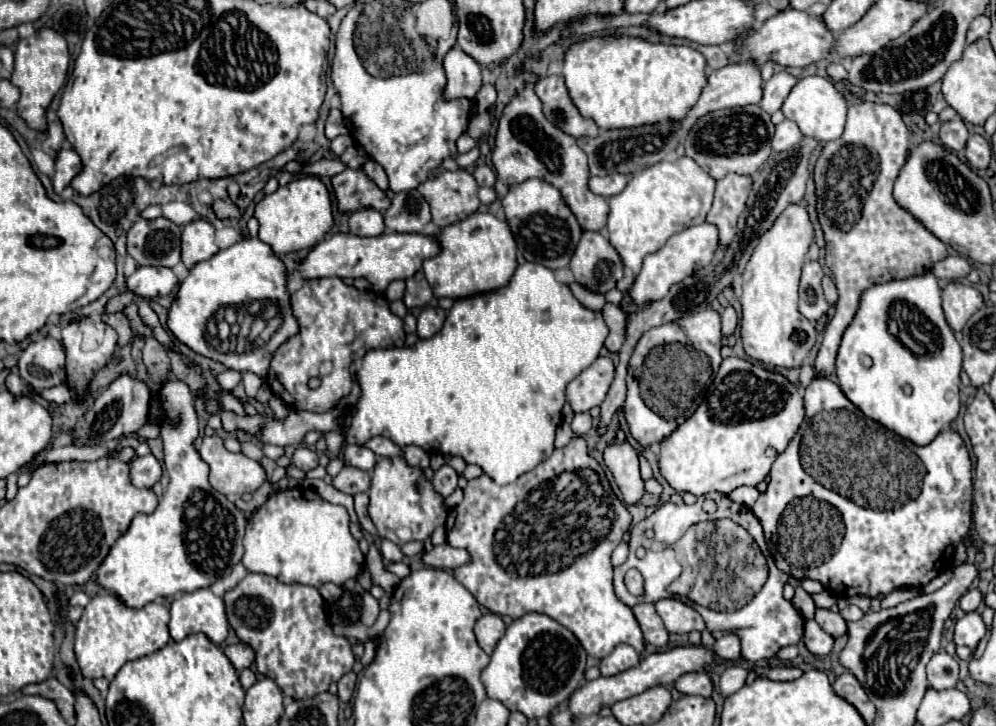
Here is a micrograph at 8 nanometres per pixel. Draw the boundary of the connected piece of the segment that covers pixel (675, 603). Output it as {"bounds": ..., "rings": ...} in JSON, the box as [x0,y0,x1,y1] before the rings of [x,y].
{"bounds":[656,598,706,634],"rings":[[[666,598],[666,600],[656,602],[656,612],[662,618],[668,632],[688,634],[690,630],[702,632],[706,628],[702,616],[698,616],[698,612],[692,606],[676,598]]]}

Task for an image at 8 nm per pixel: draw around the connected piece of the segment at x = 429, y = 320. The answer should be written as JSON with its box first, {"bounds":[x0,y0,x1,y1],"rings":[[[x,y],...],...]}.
{"bounds":[418,306,446,338],"rings":[[[440,306],[424,308],[418,316],[418,336],[420,338],[434,336],[436,332],[440,332],[444,320],[446,320],[446,312]]]}

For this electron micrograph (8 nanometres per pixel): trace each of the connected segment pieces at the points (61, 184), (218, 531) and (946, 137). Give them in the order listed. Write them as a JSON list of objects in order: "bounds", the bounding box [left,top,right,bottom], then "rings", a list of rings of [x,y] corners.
[{"bounds":[52,148,82,194],"rings":[[[60,148],[54,158],[54,176],[52,176],[54,192],[60,194],[80,170],[82,170],[80,156],[70,148]]]},{"bounds":[94,380,246,608],"rings":[[[168,380],[162,390],[162,408],[168,422],[162,424],[164,440],[164,464],[170,476],[168,490],[152,514],[136,514],[130,528],[114,542],[106,560],[94,572],[94,582],[112,592],[124,606],[142,608],[158,596],[174,596],[178,592],[194,592],[216,582],[222,574],[228,574],[242,560],[242,536],[246,518],[242,512],[222,494],[216,494],[208,484],[208,466],[202,462],[192,442],[198,436],[198,420],[194,412],[194,398],[190,388],[182,380]]]},{"bounds":[940,118,968,150],"rings":[[[954,118],[950,122],[944,122],[942,128],[940,128],[940,142],[942,146],[946,146],[948,150],[964,150],[966,146],[966,140],[968,140],[968,130],[962,122],[962,118]]]}]

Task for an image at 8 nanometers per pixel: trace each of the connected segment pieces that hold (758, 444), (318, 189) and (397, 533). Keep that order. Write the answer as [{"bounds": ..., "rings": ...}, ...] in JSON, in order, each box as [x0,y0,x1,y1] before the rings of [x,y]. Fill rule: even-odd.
[{"bounds":[660,356,804,496],"rings":[[[730,356],[722,360],[718,374],[708,388],[702,404],[696,408],[694,416],[678,426],[666,440],[662,440],[660,472],[676,492],[692,492],[696,496],[708,492],[730,494],[740,486],[758,486],[770,474],[770,466],[778,454],[788,448],[802,420],[804,400],[798,386],[774,370],[766,370],[748,360]]]},{"bounds":[254,176,332,256],"rings":[[[300,176],[292,178],[286,186],[280,186],[274,194],[264,196],[256,208],[254,218],[260,224],[258,238],[266,242],[276,256],[308,250],[316,242],[324,238],[324,234],[332,228],[332,206],[330,194],[326,186],[316,176]]]},{"bounds":[370,456,448,546],"rings":[[[402,456],[378,458],[372,472],[370,486],[370,518],[380,534],[380,538],[392,540],[402,546],[410,540],[426,540],[438,524],[444,524],[448,510],[442,508],[442,496],[432,490],[432,482],[422,476],[420,468],[406,464]]]}]

